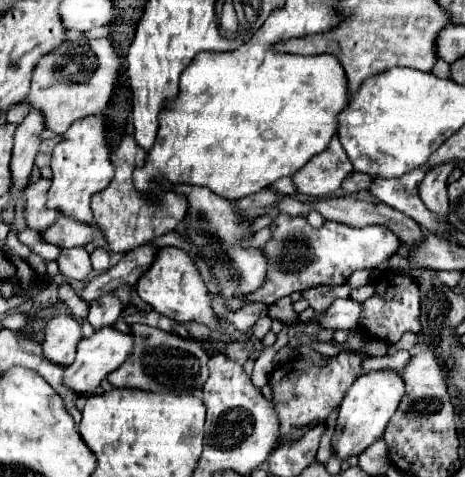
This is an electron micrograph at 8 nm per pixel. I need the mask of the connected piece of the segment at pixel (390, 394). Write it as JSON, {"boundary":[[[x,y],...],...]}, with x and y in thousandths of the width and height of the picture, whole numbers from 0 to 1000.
{"boundary":[[[809,776],[778,784],[744,822],[727,881],[723,881],[723,910],[718,910],[718,943],[727,960],[744,964],[757,952],[778,952],[804,922],[813,922],[843,868],[852,864],[856,847],[865,843],[865,830],[873,826],[873,805],[865,805],[865,792],[847,776]]]}

